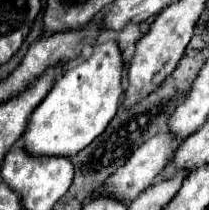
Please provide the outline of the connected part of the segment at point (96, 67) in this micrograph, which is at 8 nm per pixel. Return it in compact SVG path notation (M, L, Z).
M107 41L93 47L87 61L69 67L45 95L45 99L33 109L27 119L27 129L21 135L21 147L31 157L73 157L85 149L117 113L123 87L123 59L115 41Z

